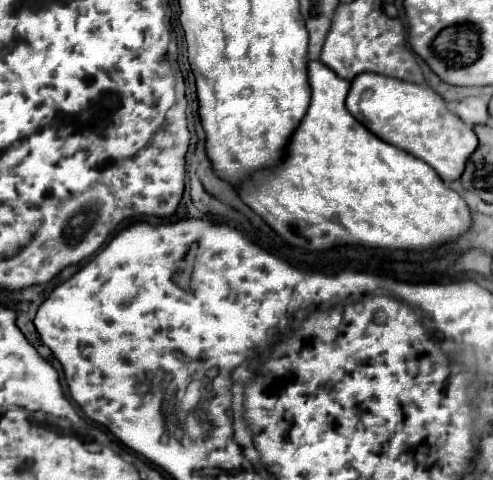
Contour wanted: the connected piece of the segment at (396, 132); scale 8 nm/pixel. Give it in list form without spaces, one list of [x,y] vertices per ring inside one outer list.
[[[359,74],[347,94],[347,110],[375,136],[425,160],[443,180],[457,180],[469,154],[477,146],[471,126],[451,114],[439,94],[427,84],[403,82],[383,74]]]

